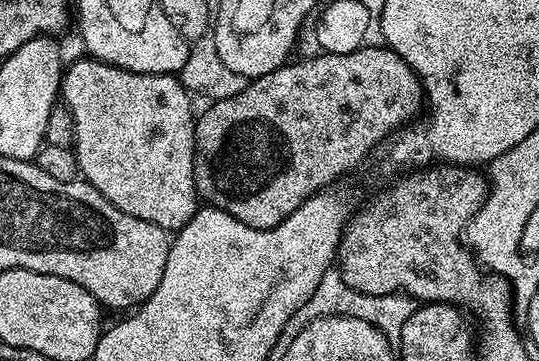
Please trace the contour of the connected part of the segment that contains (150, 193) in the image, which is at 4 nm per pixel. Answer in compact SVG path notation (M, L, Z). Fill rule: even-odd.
M84 57L64 68L60 98L73 115L73 141L77 153L77 170L111 205L151 221L164 231L176 233L191 221L199 209L199 196L193 176L193 138L195 111L190 92L177 75L131 73L110 63Z

